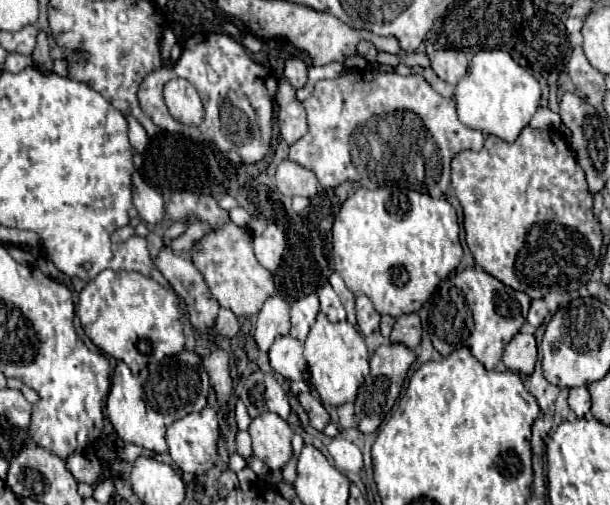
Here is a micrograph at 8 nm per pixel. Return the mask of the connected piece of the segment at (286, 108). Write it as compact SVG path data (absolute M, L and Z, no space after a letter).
M287 78L279 80L279 92L277 92L279 112L277 112L277 122L279 122L281 138L289 146L295 144L299 138L303 138L303 134L307 134L305 108L297 100L295 92L297 90L291 86L291 82L287 82Z

